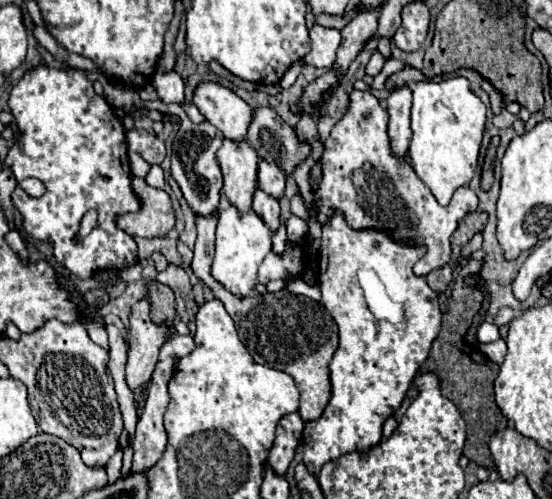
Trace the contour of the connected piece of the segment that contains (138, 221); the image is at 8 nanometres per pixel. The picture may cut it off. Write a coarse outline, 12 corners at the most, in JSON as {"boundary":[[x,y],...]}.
{"boundary":[[134,177],[142,209],[118,217],[134,237],[162,237],[176,225],[166,191]]}

